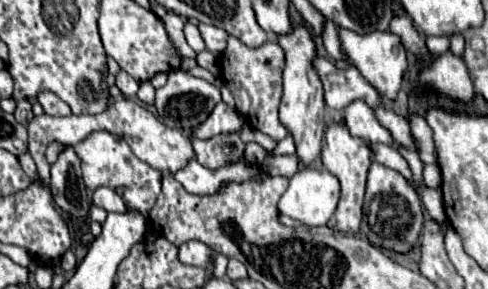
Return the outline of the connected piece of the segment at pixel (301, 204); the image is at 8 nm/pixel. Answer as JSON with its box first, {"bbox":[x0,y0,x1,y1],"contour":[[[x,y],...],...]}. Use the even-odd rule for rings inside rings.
{"bbox":[278,167,340,227],"contour":[[[300,167],[300,171],[290,179],[290,185],[288,185],[286,193],[282,195],[278,207],[280,207],[282,215],[298,219],[304,225],[316,227],[316,225],[328,223],[328,219],[336,211],[338,199],[340,199],[340,183],[332,173],[328,173],[324,169],[316,169],[316,167]]]}

